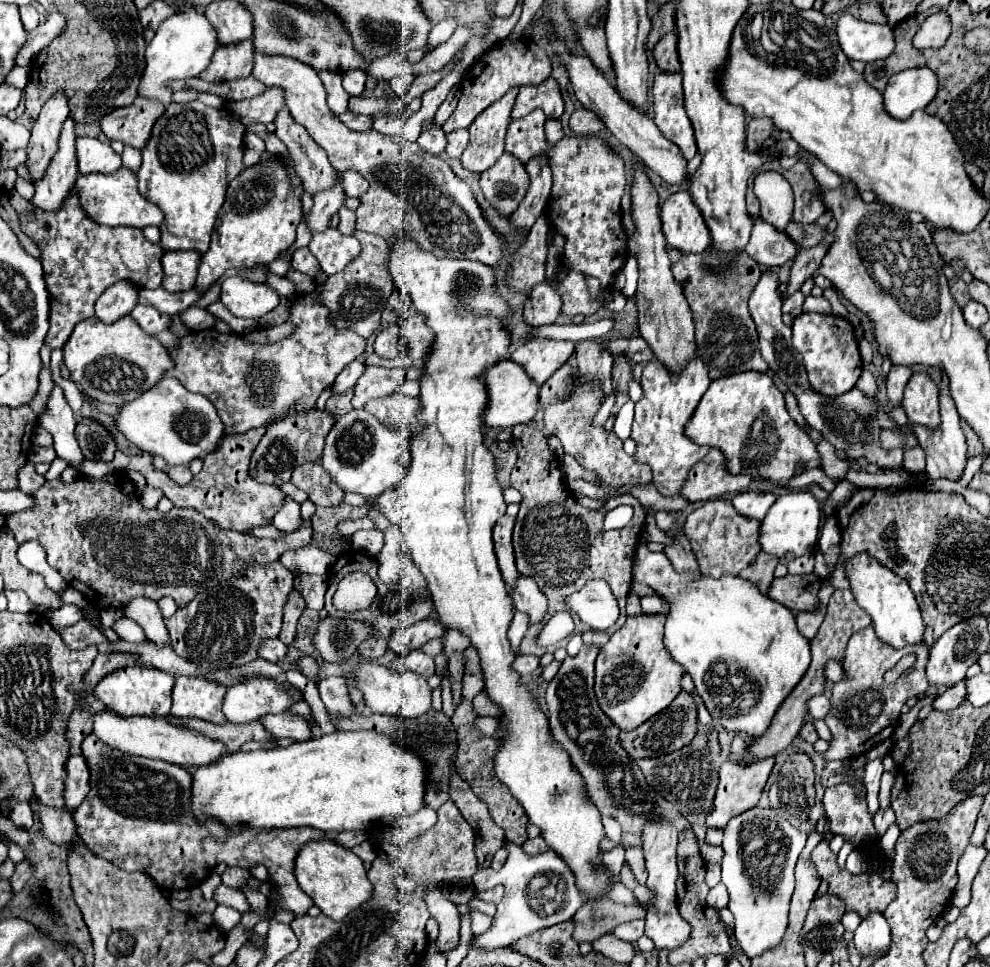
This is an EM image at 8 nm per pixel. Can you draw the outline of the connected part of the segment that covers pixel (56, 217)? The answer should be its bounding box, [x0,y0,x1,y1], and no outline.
[20,191,162,349]

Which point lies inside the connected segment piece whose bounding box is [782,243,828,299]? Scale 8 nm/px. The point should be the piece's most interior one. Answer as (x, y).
(807, 263)

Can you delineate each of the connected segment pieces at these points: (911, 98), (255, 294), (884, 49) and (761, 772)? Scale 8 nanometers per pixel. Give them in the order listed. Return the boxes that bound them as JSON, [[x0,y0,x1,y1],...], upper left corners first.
[[884,67,938,119],[220,277,280,319],[836,13,894,63],[706,759,774,829]]

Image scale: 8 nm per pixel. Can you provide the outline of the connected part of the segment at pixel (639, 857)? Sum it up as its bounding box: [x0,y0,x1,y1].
[621,841,648,885]

